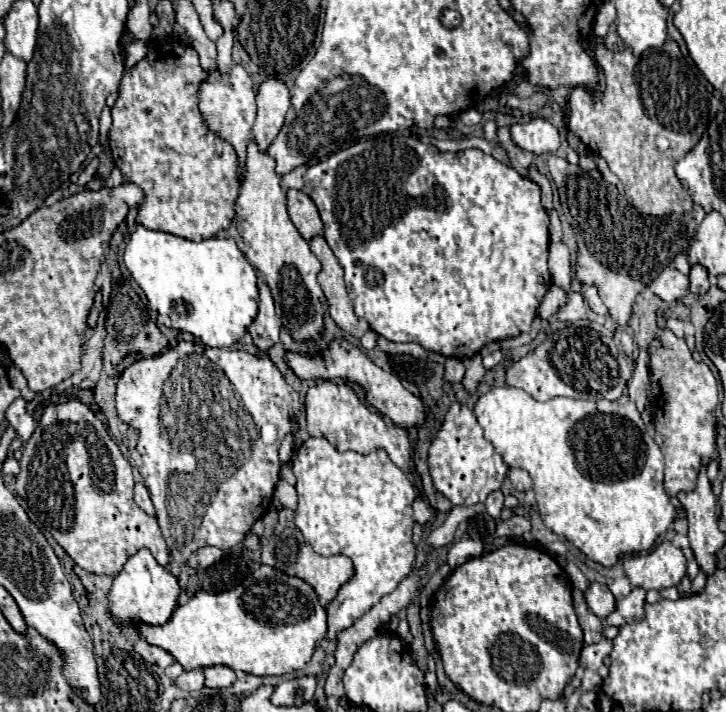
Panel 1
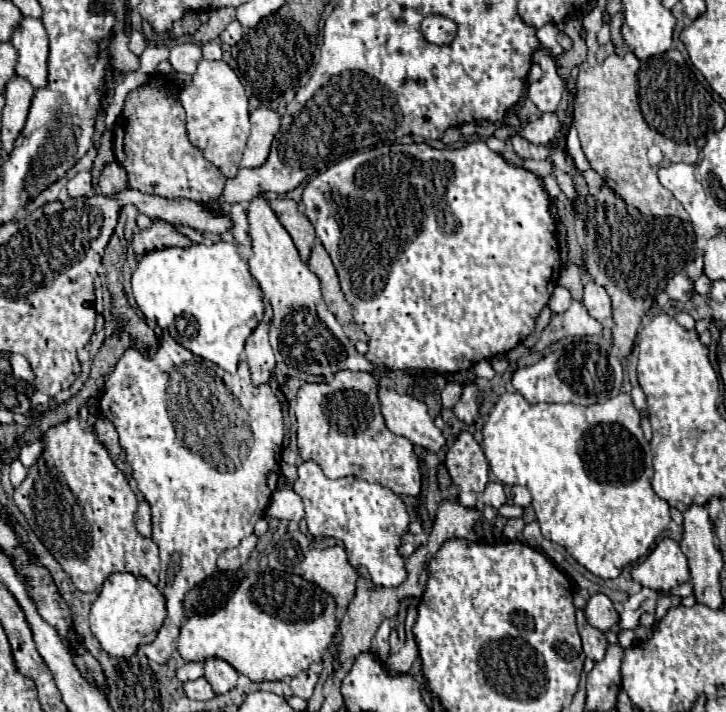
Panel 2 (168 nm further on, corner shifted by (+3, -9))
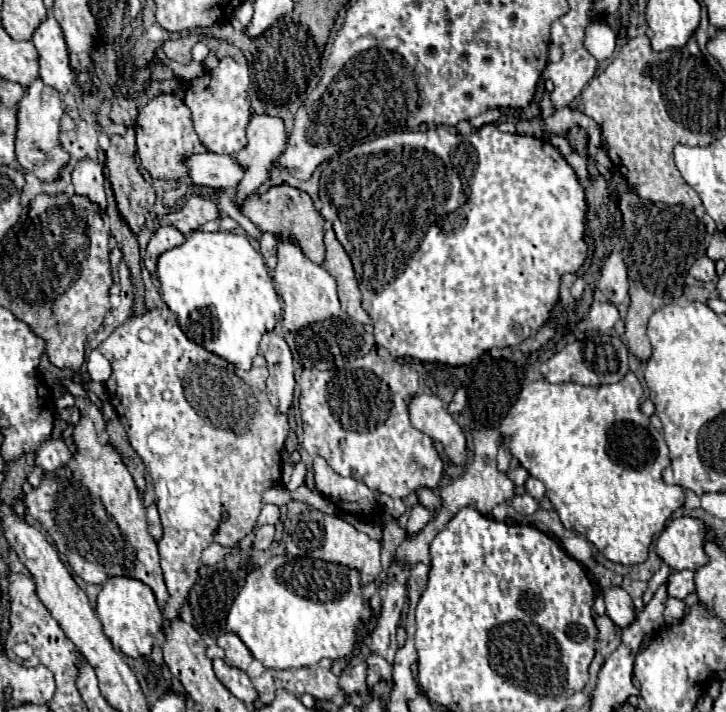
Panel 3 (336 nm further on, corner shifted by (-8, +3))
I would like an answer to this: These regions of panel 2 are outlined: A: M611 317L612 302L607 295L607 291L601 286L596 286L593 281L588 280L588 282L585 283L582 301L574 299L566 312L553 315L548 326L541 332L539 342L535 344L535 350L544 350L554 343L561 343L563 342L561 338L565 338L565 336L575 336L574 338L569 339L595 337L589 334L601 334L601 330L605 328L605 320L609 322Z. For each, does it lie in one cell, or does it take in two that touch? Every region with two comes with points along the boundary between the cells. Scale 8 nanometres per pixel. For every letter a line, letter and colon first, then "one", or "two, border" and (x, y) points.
A: two, border (582, 301), (583, 307), (603, 325)

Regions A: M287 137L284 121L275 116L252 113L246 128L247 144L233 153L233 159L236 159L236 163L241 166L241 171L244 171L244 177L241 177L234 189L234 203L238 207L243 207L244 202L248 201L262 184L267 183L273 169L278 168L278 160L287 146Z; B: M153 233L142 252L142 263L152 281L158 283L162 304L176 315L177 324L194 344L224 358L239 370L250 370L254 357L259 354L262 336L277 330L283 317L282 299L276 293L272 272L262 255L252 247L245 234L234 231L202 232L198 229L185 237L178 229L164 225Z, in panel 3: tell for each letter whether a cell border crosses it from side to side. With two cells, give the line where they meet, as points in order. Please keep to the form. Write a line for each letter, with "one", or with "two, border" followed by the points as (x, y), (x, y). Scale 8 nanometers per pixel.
A: one
B: two, border (186, 237), (183, 242), (167, 249), (158, 258), (156, 264), (158, 282)

